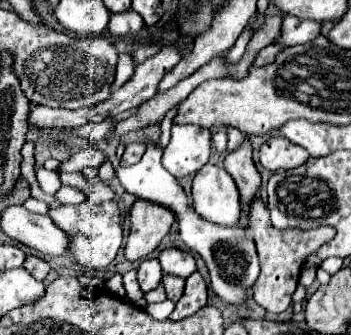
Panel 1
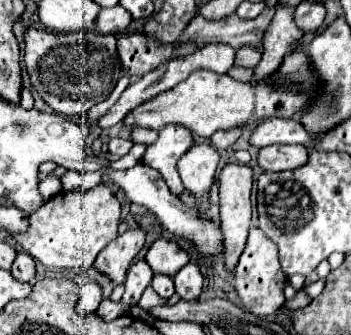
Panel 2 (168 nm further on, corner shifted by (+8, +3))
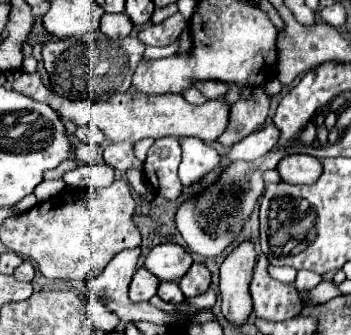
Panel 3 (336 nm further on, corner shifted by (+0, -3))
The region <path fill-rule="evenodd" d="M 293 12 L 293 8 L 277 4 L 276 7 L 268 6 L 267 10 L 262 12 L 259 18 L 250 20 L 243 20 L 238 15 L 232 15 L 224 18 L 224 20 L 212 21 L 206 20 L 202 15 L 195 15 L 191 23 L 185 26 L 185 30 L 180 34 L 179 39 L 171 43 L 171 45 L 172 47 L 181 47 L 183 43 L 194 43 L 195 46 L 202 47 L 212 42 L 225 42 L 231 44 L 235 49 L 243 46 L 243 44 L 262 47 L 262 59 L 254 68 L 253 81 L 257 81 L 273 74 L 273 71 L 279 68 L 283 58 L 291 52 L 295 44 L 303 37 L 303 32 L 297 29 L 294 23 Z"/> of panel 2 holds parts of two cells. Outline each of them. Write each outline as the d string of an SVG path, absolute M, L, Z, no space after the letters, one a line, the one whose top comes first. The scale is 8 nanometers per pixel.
M277 4L275 13L267 29L263 32L263 55L254 68L253 81L266 78L273 74L286 55L303 37L303 32L297 29L293 20L294 9Z
M267 7L259 18L250 20L240 19L238 15L228 16L224 20L206 20L202 15L195 18L185 26L177 41L171 43L172 47L181 47L183 43L194 43L197 47L212 42L225 42L238 49L243 44L262 47L263 32L267 29L273 18L275 7Z

